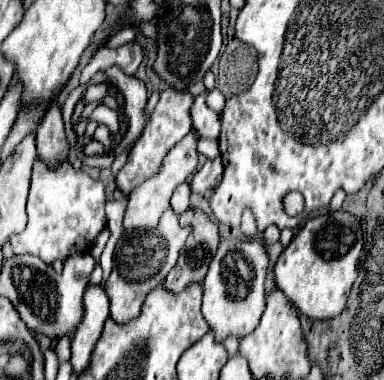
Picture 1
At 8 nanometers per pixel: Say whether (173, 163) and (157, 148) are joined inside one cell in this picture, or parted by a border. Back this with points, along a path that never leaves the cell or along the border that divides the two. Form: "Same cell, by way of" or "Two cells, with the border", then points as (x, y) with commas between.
Two cells, with the border (139, 185), (142, 185), (151, 175), (157, 173), (158, 168), (161, 168), (163, 159), (169, 154), (169, 151), (181, 139), (184, 139), (192, 132)

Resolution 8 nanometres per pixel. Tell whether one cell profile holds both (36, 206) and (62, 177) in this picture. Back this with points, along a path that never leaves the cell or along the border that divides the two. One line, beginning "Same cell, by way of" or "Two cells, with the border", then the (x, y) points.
Same cell, by way of (52, 195)

